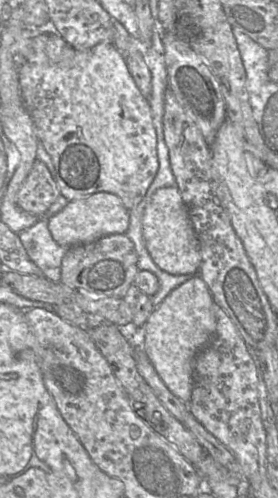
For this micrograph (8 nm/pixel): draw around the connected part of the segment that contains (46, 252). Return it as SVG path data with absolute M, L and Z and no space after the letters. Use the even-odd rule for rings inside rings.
M62 195L51 205L43 218L18 236L30 259L43 271L43 277L59 282L61 279L61 263L68 248L59 245L52 237L47 218L60 212L69 200Z

